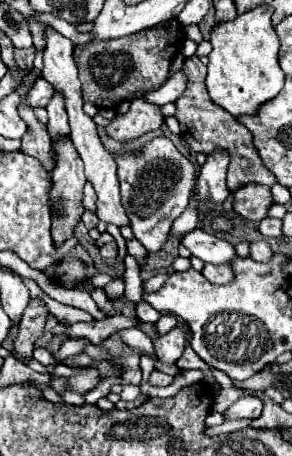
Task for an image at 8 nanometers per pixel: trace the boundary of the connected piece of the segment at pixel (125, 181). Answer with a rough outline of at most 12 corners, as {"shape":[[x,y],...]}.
{"shape":[[160,136],[116,156],[136,240],[162,250],[194,164]]}

